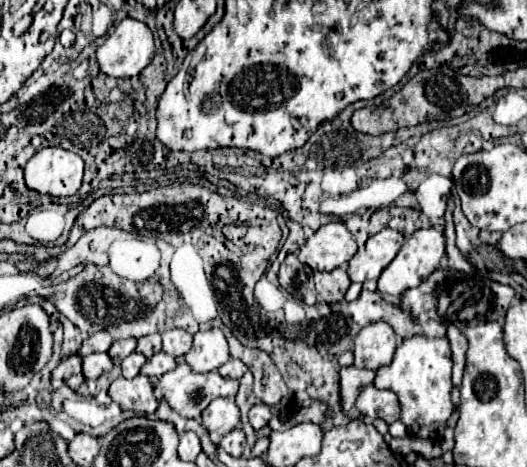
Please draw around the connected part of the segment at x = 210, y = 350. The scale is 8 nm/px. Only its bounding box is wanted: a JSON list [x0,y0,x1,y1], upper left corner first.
[186,329,230,373]

